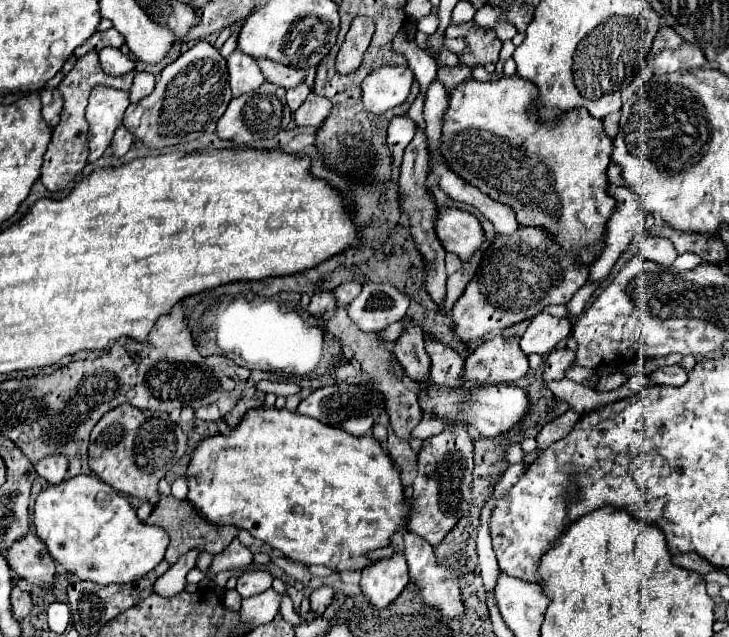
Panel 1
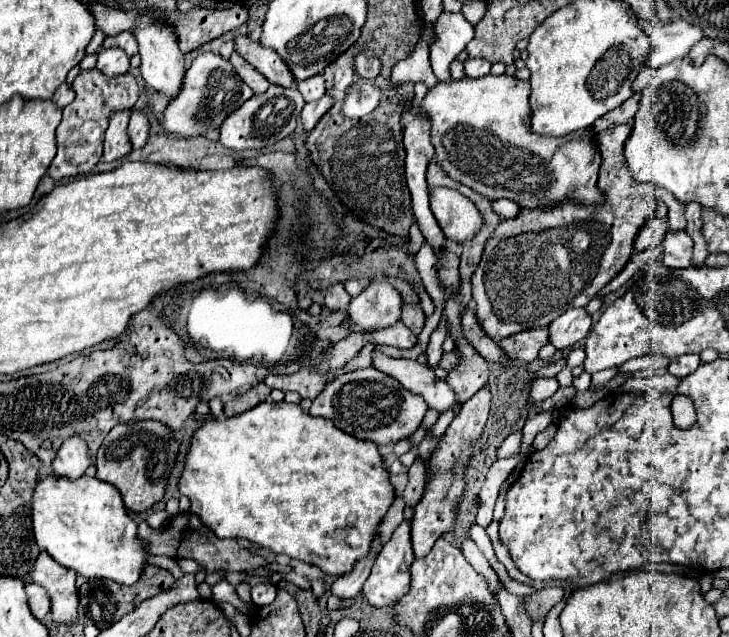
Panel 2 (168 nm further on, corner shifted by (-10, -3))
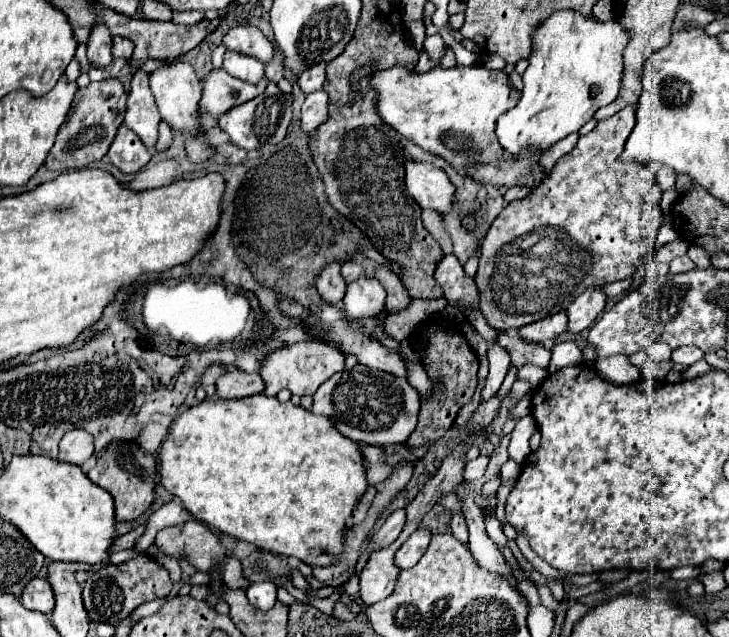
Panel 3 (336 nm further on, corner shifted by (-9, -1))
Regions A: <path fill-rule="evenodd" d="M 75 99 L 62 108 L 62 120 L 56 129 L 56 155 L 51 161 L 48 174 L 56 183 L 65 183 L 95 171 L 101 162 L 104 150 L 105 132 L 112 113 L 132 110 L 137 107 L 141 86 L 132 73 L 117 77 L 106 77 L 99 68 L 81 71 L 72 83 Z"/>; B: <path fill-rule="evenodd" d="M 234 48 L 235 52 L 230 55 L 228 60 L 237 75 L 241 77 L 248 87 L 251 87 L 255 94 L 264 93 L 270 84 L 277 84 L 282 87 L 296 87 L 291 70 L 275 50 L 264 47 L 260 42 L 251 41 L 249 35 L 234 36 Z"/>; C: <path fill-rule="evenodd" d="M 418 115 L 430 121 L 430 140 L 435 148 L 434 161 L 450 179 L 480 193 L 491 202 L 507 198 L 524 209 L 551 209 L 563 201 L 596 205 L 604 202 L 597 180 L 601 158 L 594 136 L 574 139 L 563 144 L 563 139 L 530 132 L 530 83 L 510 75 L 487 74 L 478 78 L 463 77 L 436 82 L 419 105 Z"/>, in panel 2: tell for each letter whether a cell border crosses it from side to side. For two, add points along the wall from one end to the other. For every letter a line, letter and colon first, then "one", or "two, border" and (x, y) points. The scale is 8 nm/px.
A: one
B: two, border (235, 52), (238, 52), (245, 58), (269, 84)
C: one

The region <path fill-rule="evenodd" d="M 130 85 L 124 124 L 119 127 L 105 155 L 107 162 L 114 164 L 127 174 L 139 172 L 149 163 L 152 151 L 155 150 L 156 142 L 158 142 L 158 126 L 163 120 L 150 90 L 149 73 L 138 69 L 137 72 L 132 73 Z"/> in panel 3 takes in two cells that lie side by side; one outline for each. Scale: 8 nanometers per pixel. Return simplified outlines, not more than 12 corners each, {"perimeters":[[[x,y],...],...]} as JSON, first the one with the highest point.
{"perimeters":[[[132,73],[124,124],[154,151],[162,116],[149,73]],[[119,127],[105,155],[127,174],[143,170],[151,158],[138,135]]]}

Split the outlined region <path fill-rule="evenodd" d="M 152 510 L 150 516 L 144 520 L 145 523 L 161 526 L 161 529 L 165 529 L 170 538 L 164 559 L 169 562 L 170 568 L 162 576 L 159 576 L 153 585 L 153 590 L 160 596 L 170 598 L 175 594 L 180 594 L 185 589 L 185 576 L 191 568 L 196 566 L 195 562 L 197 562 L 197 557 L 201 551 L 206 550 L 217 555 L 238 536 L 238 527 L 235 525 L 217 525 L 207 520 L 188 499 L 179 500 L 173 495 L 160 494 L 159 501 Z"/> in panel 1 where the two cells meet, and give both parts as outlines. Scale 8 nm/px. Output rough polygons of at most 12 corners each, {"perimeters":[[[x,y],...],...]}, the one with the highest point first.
{"perimeters":[[[160,494],[144,521],[170,541],[164,560],[191,549],[217,555],[235,525],[207,520],[188,499]],[[200,549],[181,555],[157,578],[155,593],[167,598],[186,587],[185,576]]]}

